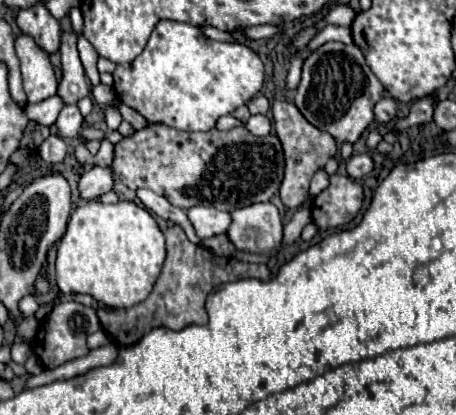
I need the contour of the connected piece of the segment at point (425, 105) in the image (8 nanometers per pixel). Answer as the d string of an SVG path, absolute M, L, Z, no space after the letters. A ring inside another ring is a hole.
M426 96L426 98L422 98L422 100L418 100L418 102L414 102L414 106L412 106L412 110L410 110L410 116L408 118L400 119L394 130L404 130L408 128L408 126L416 126L416 124L426 124L426 122L430 122L432 120L432 110L434 110L434 96Z

